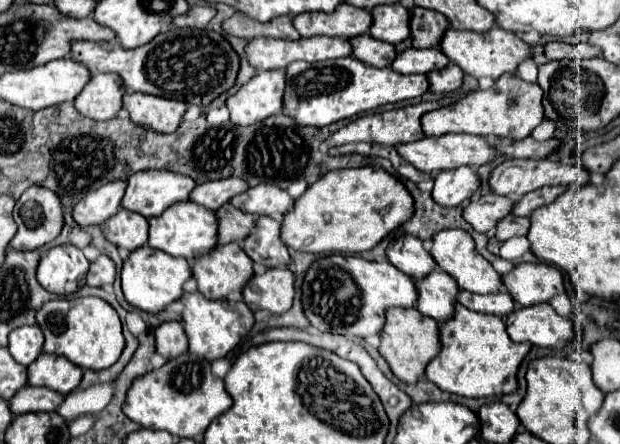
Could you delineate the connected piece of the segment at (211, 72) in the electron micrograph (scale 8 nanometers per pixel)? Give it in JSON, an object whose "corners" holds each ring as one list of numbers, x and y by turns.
{"corners":[[175,28,161,32,141,48,123,48,111,42,73,42,73,58,85,64,93,74,115,72,125,80,129,92,143,92,161,98,183,100,197,106,209,106,217,96,233,88,239,72,239,56,223,34,195,28]]}

